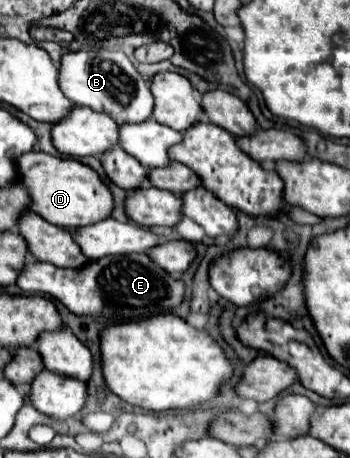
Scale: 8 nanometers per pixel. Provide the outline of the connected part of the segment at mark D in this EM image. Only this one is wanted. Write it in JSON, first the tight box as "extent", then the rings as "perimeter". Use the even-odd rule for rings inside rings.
{"extent":[16,151,112,227],"perimeter":[[[30,151],[16,157],[16,169],[20,171],[20,183],[32,193],[32,211],[44,217],[52,225],[60,227],[84,227],[110,217],[112,193],[102,183],[98,173],[76,159],[62,159],[42,151]]]}

